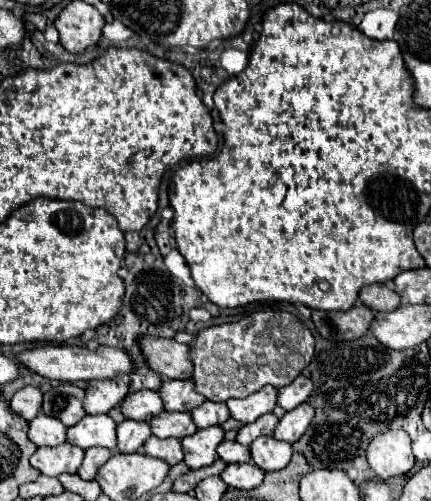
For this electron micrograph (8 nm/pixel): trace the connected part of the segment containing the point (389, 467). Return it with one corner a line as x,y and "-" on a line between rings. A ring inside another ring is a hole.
384,430
368,444
368,464
378,478
404,476
414,466
410,436
404,430

